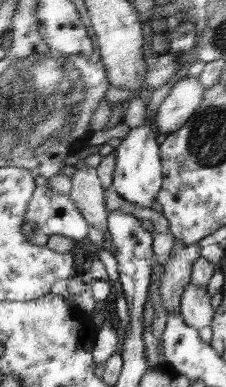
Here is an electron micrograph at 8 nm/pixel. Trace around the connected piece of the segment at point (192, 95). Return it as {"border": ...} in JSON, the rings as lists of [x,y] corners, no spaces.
{"border":[[[184,77],[161,102],[155,122],[161,133],[172,133],[183,127],[201,105],[204,89],[198,78]]]}

